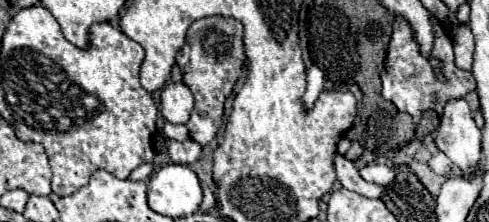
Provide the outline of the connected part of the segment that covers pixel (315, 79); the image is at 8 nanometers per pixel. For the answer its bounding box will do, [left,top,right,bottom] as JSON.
[304,64,324,108]

